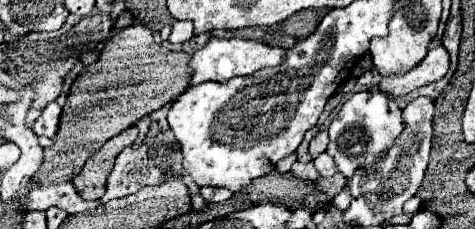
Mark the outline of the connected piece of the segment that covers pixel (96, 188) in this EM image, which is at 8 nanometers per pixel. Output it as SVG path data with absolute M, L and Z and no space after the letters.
M128 128L128 130L120 132L118 136L110 138L96 154L92 154L92 158L88 158L88 162L84 164L80 174L72 180L74 188L78 190L78 194L84 200L102 198L104 186L106 186L106 176L110 174L116 156L136 140L136 134L138 134L136 128Z

